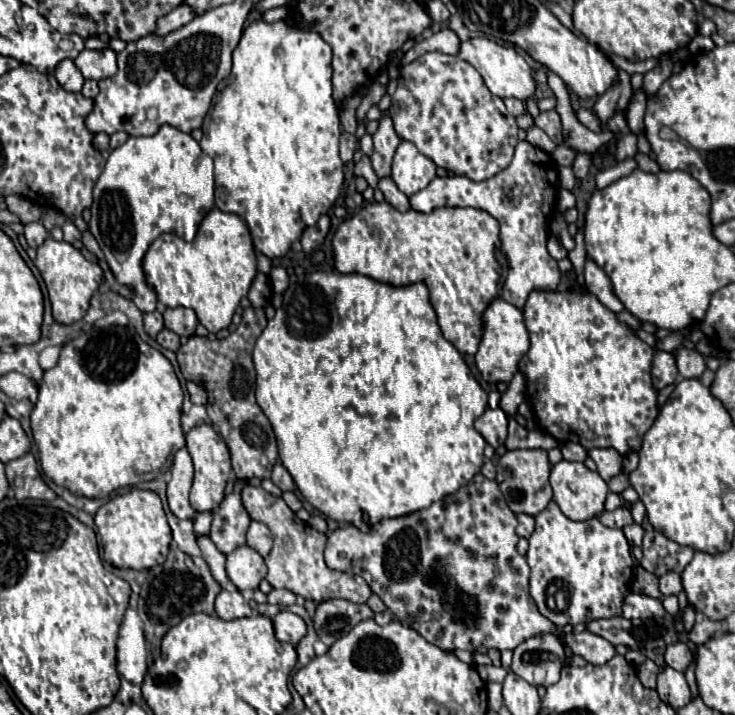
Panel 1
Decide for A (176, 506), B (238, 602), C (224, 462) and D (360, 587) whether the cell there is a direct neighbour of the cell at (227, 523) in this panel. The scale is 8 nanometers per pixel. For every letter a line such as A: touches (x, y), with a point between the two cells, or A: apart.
A: apart
B: apart
C: touches (220, 503)
D: touches (244, 505)

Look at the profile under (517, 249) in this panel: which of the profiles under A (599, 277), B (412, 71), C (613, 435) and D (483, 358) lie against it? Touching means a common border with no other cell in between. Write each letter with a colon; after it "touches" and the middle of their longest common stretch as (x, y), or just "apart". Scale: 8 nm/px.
A: apart
B: touches (490, 177)
C: touches (537, 290)
D: touches (510, 303)

